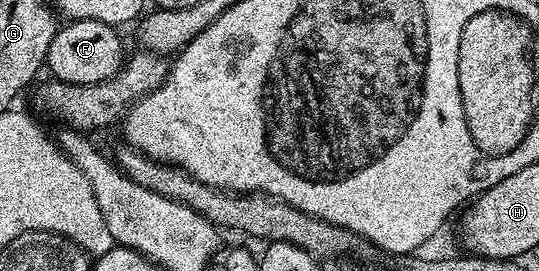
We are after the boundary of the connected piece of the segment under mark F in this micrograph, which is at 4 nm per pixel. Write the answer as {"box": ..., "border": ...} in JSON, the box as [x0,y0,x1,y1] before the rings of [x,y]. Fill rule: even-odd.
{"box":[45,19,123,85],"border":[[[75,19],[58,26],[51,41],[51,49],[47,49],[45,58],[47,71],[50,71],[48,74],[64,83],[79,85],[91,85],[112,79],[123,66],[121,39],[117,36],[117,31],[116,26],[98,19]]]}

